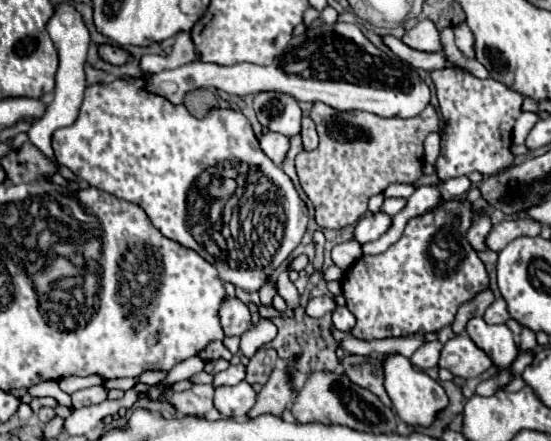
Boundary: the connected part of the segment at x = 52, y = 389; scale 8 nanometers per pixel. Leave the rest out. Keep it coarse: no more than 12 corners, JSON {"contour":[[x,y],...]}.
{"contour":[[55,381],[29,387],[34,398],[53,397],[59,405],[71,407],[71,397]]}

